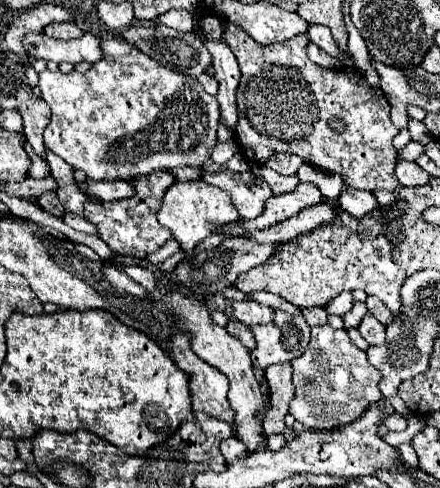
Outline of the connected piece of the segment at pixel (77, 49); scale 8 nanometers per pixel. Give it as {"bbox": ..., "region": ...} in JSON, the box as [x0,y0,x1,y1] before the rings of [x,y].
{"bbox":[22,33,100,65],"region":[[[32,33],[22,39],[22,47],[34,59],[62,63],[68,61],[72,65],[88,61],[96,63],[100,59],[100,39],[92,33],[84,33],[80,39],[58,41],[48,39],[44,33]]]}

